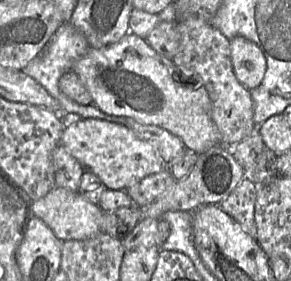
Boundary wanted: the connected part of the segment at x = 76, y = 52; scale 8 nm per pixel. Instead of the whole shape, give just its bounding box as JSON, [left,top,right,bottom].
[22,22,126,125]

